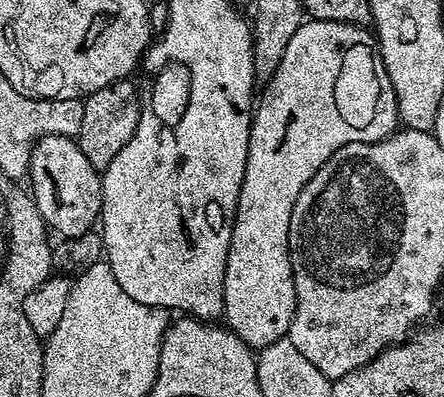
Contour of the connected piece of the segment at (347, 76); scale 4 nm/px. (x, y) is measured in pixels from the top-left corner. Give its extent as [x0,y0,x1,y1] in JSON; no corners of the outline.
[224,20,399,351]

